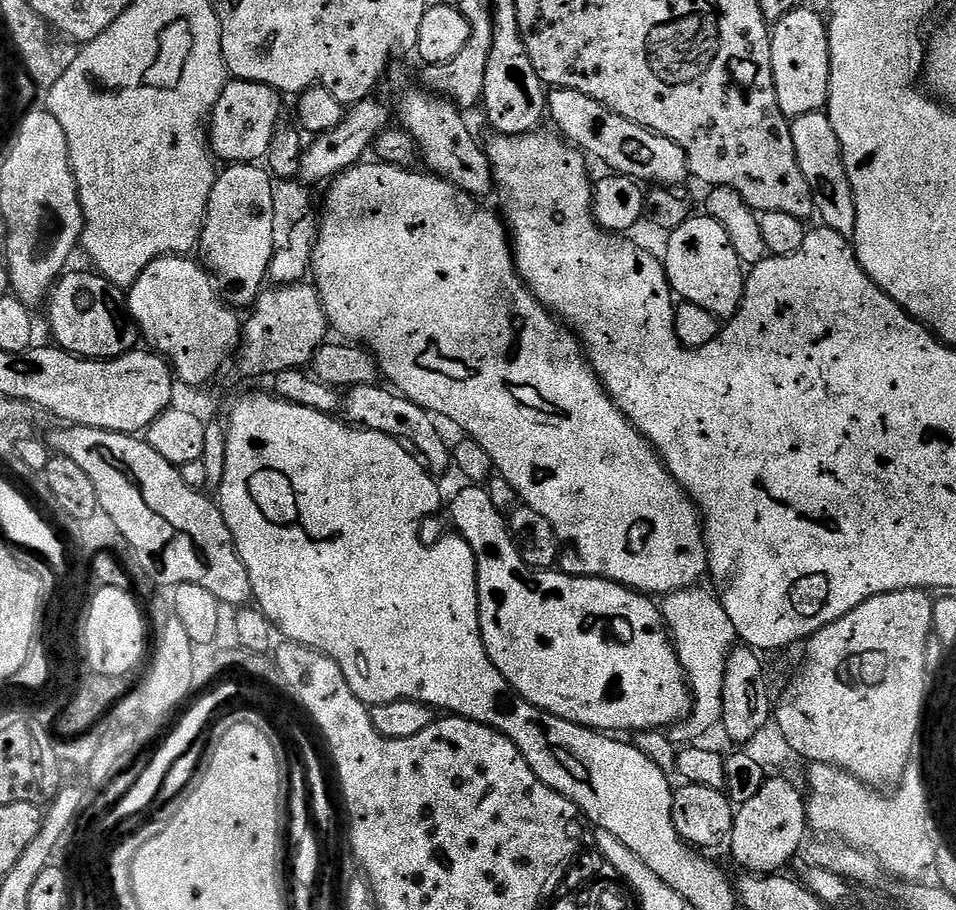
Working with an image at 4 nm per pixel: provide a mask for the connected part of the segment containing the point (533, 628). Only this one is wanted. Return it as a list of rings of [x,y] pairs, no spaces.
[[[464,487],[453,498],[448,516],[476,555],[482,642],[512,691],[544,712],[605,734],[664,730],[685,719],[692,711],[692,693],[657,601],[613,580],[568,576],[559,570],[535,572],[513,540],[505,513],[490,502],[487,487]]]

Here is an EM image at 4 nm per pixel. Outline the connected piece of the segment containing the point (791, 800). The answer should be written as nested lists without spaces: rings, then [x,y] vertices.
[[[765,779],[762,790],[758,790],[755,798],[750,798],[750,802],[739,805],[736,813],[736,821],[732,827],[732,838],[730,849],[732,856],[744,867],[743,871],[748,874],[776,874],[784,868],[796,856],[796,851],[804,844],[804,835],[810,832],[808,823],[808,809],[805,797],[786,780]]]

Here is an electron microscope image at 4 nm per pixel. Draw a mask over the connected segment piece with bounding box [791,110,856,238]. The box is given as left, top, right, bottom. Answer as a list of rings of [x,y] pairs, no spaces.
[[[827,111],[802,114],[795,117],[791,125],[794,154],[812,191],[812,200],[816,203],[815,215],[824,219],[821,220],[823,227],[850,238],[856,225],[856,203],[842,158],[842,146],[838,142],[838,134],[834,134],[834,126],[830,126]]]

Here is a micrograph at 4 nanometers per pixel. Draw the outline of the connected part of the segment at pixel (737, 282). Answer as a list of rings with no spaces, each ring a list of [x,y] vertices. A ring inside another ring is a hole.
[[[707,214],[689,215],[682,226],[667,233],[668,245],[662,251],[662,263],[668,275],[668,285],[683,303],[702,306],[717,318],[736,315],[744,297],[745,265],[741,264],[730,238],[714,217]]]

